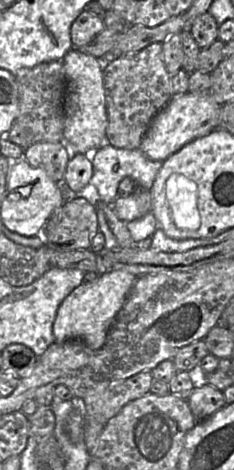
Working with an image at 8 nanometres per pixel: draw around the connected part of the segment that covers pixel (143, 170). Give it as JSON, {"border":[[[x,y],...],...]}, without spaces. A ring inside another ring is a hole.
{"border":[[[108,144],[91,153],[93,175],[90,184],[97,190],[98,199],[101,203],[113,204],[118,197],[118,185],[120,181],[129,177],[133,179],[140,189],[150,190],[155,177],[164,161],[156,161],[148,158],[141,149],[120,149]]]}

